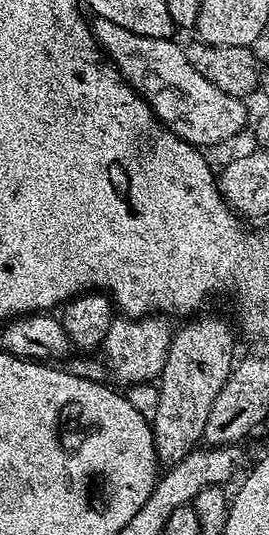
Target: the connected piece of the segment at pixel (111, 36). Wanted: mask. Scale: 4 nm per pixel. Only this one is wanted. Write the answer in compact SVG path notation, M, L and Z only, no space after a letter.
M102 16L92 21L91 27L93 39L120 72L121 79L129 83L136 95L149 101L158 120L182 140L194 146L221 144L244 130L246 101L219 90L219 86L211 86L211 82L187 62L185 48L177 45L176 39L136 36L131 30L123 30L123 26L115 26L115 22L107 22Z

